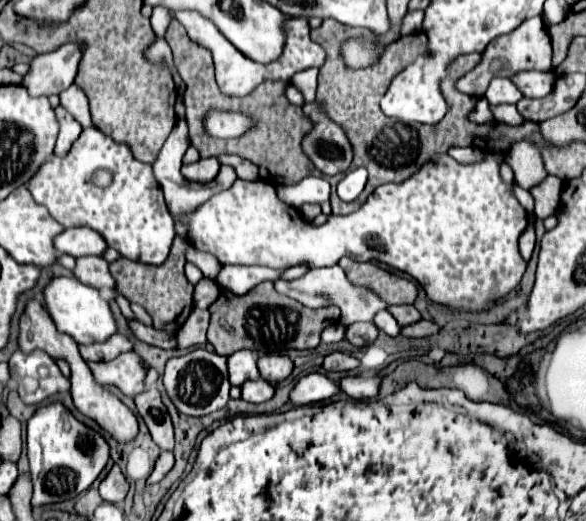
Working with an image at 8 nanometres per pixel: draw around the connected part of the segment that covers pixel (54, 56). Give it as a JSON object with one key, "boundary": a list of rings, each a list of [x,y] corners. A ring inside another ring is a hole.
{"boundary":[[[67,43],[51,53],[35,57],[31,61],[31,71],[23,79],[23,87],[33,97],[59,95],[73,83],[83,49],[81,43]]]}

